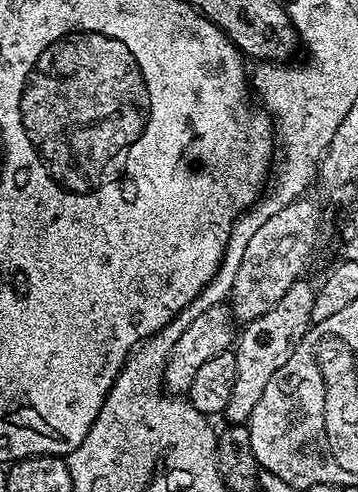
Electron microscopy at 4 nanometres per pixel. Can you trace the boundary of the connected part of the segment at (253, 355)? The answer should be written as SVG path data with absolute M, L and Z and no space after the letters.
M302 278L294 282L291 290L287 290L287 294L283 294L283 298L279 298L267 314L263 314L263 318L255 318L240 329L235 340L235 390L223 413L229 424L245 424L248 421L251 410L255 410L259 398L263 398L263 389L267 382L271 382L275 370L279 370L279 366L291 358L294 347L310 335L317 288L307 281Z

